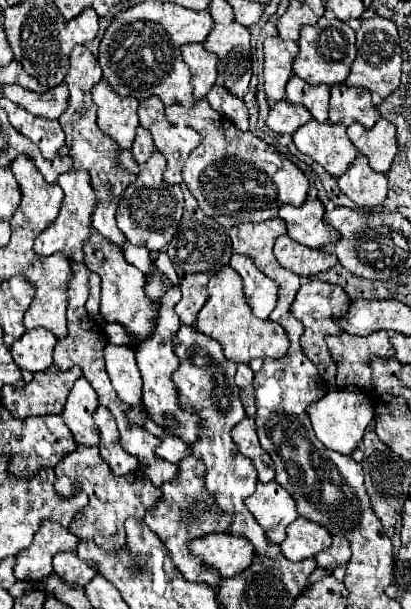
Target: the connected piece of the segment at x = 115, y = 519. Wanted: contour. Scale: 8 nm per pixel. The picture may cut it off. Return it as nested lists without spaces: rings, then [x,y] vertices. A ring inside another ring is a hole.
[[[78,446],[74,452],[68,452],[56,466],[56,486],[58,494],[68,498],[68,490],[82,490],[88,494],[90,502],[84,506],[74,520],[70,522],[70,532],[74,532],[78,538],[94,540],[98,546],[106,550],[118,550],[124,546],[124,520],[126,518],[136,518],[142,520],[144,514],[154,508],[156,500],[162,496],[160,488],[154,488],[142,472],[132,472],[126,476],[114,476],[108,464],[100,458],[98,446]]]

